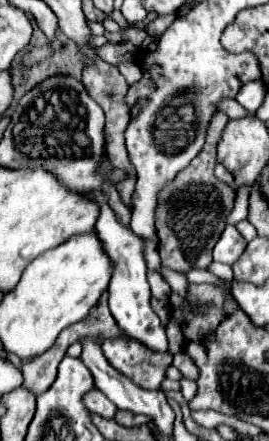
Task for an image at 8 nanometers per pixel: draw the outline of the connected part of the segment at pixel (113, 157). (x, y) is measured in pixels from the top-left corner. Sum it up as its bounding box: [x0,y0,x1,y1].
[78,47,135,204]

